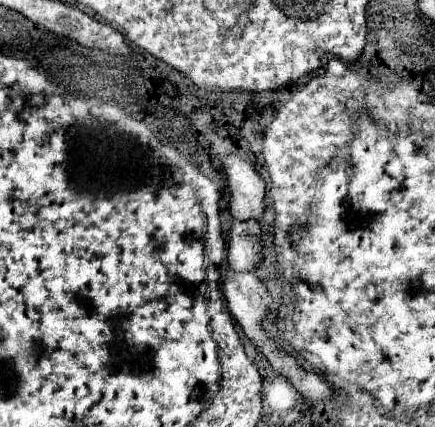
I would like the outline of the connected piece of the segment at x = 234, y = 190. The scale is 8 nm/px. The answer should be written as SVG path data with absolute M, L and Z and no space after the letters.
M225 154L223 170L229 180L229 212L235 218L261 218L265 202L265 182L253 170L253 166L243 160L239 154Z

